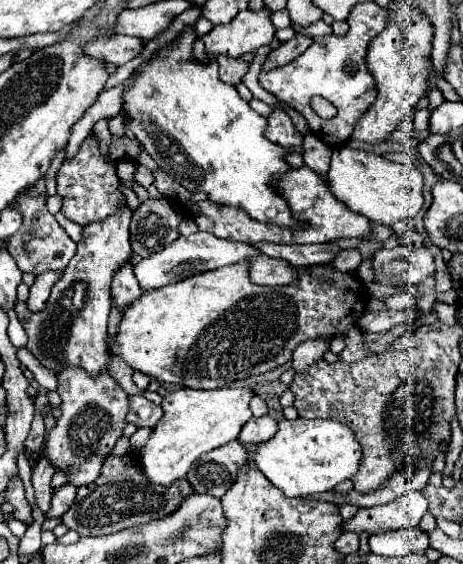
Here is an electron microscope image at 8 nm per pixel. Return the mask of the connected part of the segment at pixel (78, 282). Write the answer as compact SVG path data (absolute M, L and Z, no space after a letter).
M124 204L108 218L84 226L78 250L66 266L64 278L52 288L46 308L40 312L24 312L24 316L20 316L28 334L28 350L44 368L58 374L66 366L78 366L90 376L108 370L110 356L106 350L106 324L110 312L110 282L112 274L132 256L128 242L130 218L132 210Z

